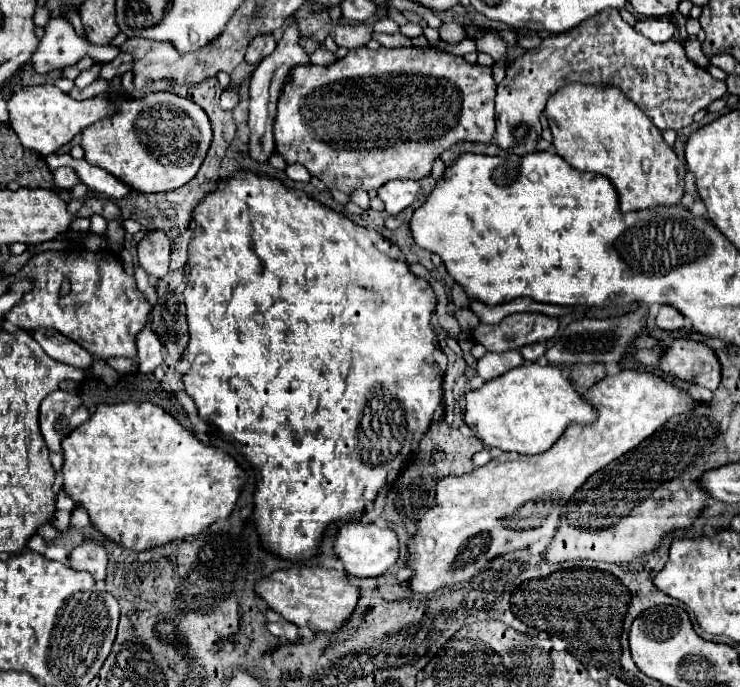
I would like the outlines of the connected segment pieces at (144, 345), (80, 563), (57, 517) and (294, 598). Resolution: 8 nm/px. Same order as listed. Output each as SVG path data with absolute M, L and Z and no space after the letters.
M149 327L137 335L137 363L141 373L153 373L153 369L161 365L161 343Z
M87 539L83 545L75 547L69 555L69 565L77 571L89 571L95 581L105 581L107 553L103 545L93 539Z
M55 511L53 515L51 515L51 525L57 529L57 531L61 531L61 533L65 533L67 529L69 529L69 511Z
M291 567L287 571L275 571L267 579L259 581L255 591L287 621L321 633L339 631L351 619L359 603L359 587L349 583L349 575L345 571L325 567Z

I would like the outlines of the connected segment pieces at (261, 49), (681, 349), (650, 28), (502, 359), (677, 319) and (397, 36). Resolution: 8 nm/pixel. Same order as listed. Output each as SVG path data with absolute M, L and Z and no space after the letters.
M261 35L261 37L255 37L247 49L247 55L245 55L245 61L249 65L257 65L267 53L271 53L275 49L275 37L273 35Z
M675 339L657 369L715 391L721 383L721 363L711 347L693 339Z
M641 19L637 21L635 31L649 37L655 43L663 43L673 37L675 25L669 19Z
M507 351L507 353L487 353L485 357L479 359L477 363L477 373L485 379L491 381L495 377L501 377L503 373L523 365L525 359L521 357L519 351Z
M661 305L655 323L657 323L659 329L677 331L677 329L683 329L687 325L687 319L685 319L685 315L679 315L679 311L675 311L675 307Z
M373 33L373 39L379 41L383 47L412 47L411 39L407 39L407 37L401 35L401 33L393 33L393 35Z

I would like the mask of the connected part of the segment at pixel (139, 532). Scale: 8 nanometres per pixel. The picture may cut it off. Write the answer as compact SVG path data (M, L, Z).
M153 403L97 405L83 427L63 439L63 493L83 507L93 527L109 541L133 551L147 551L177 539L203 533L217 519L227 517L239 497L247 475L233 457L221 449L203 445L169 413Z

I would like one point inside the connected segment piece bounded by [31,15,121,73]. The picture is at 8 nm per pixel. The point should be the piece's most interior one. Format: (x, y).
(61, 46)

